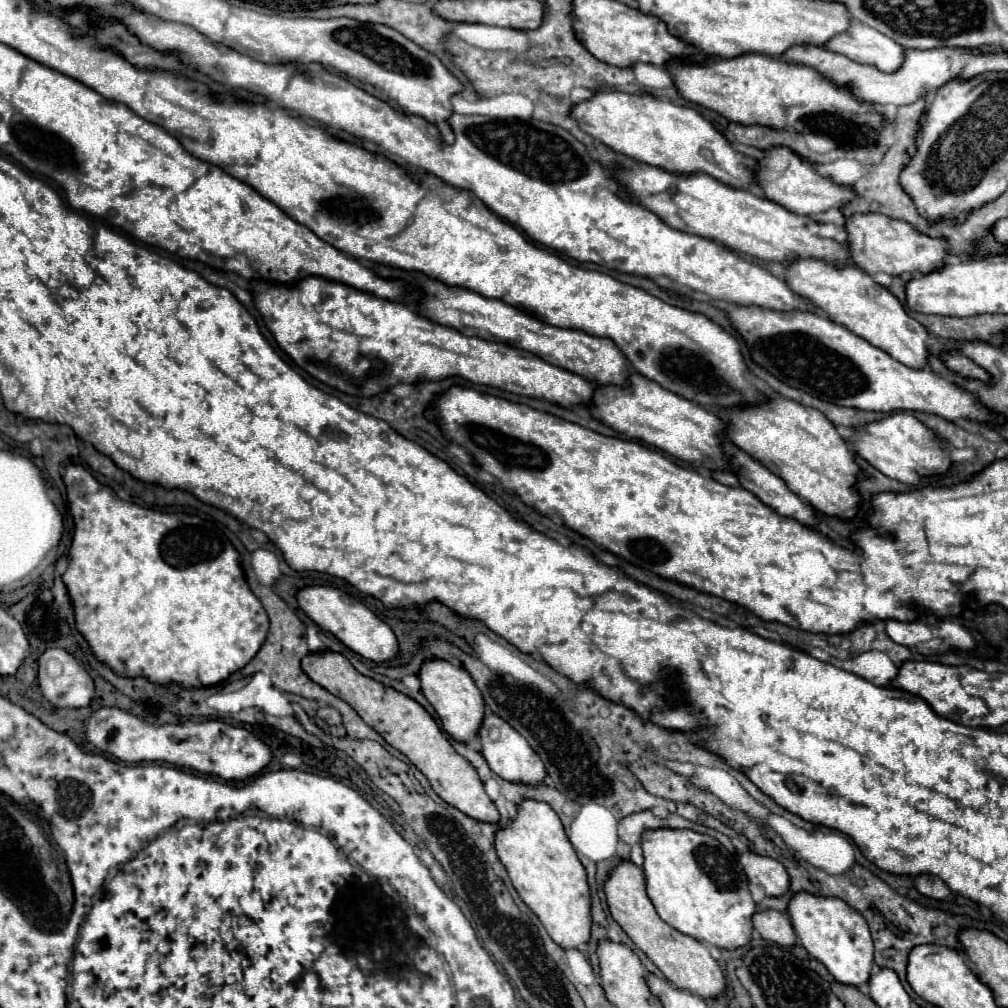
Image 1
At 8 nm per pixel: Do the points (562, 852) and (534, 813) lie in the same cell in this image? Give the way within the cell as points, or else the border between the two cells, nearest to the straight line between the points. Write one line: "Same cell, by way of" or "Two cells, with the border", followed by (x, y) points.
Same cell, by way of (549, 834)

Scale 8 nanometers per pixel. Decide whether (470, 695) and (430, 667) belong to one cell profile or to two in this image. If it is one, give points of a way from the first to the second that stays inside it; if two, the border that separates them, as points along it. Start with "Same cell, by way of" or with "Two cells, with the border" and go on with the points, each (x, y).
Same cell, by way of (466, 695), (441, 690)

